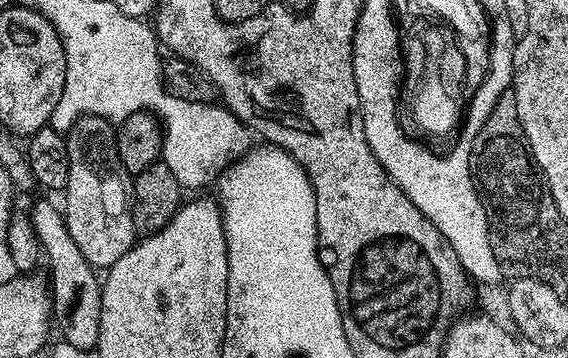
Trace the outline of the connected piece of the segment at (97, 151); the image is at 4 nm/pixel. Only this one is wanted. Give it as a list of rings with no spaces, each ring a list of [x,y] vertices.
[[[85,117],[67,132],[68,141],[68,180],[62,192],[62,210],[64,220],[74,237],[74,245],[82,249],[82,257],[91,267],[107,269],[118,261],[138,241],[138,232],[130,210],[130,192],[134,182],[133,176],[122,165],[113,136],[108,135],[109,124],[99,117]]]

